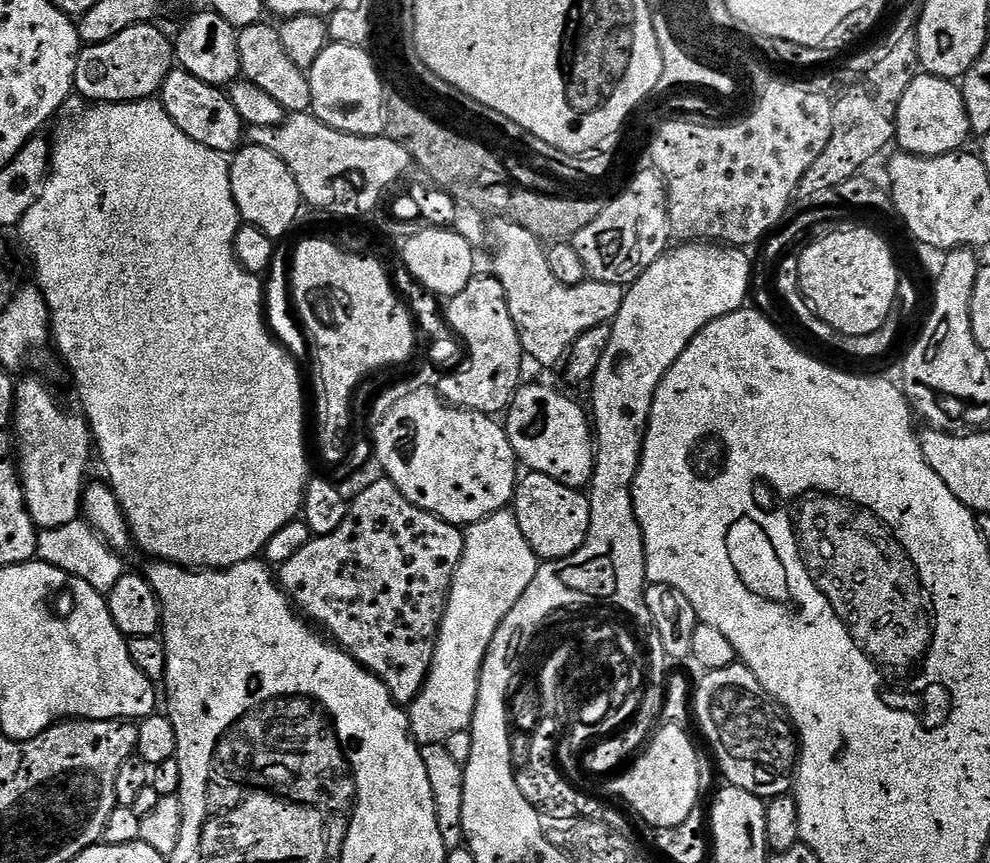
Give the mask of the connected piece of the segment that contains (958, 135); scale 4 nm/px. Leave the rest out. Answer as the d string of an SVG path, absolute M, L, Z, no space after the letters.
M917 74L914 82L906 86L902 102L898 102L895 143L903 151L916 156L941 156L947 152L959 152L970 137L972 127L966 112L966 102L961 85L931 74Z

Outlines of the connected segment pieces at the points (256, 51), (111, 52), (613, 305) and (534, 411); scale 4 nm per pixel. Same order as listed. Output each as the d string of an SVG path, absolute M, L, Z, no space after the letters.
M261 22L239 29L238 54L240 55L240 70L243 79L249 80L254 86L258 86L258 90L266 90L266 94L270 94L270 98L274 98L274 102L278 102L278 106L282 106L285 113L306 112L311 109L312 95L310 94L307 71L294 66L294 62L290 62L290 54L286 54L285 48L282 47L280 33L273 25L271 28L267 22Z
M156 24L131 25L112 38L105 41L96 40L89 43L76 59L76 86L75 91L81 92L88 102L98 104L126 104L130 100L147 100L155 97L164 84L164 79L174 67L174 44L164 32L155 28Z
M496 218L491 221L490 236L494 244L496 240L491 275L506 294L506 306L510 306L510 318L514 318L520 344L538 363L556 364L559 360L561 363L579 336L594 326L611 324L618 310L622 310L625 285L591 278L574 286L558 282L550 271L545 245L530 234L526 226L518 226L516 221L507 218Z
M528 384L516 393L506 409L506 431L517 461L528 472L546 474L571 488L587 489L596 465L594 428L590 416L568 396L548 384Z

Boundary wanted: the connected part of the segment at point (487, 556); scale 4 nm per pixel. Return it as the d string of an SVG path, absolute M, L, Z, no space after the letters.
M505 510L495 512L486 518L482 518L478 522L467 525L464 532L464 557L460 560L458 570L452 579L452 590L448 593L448 605L440 618L440 626L436 633L436 653L434 654L434 662L430 666L430 674L424 683L424 689L418 694L418 698L414 698L412 704L407 705L406 711L408 718L412 722L412 736L418 742L429 740L430 743L439 745L441 742L448 740L450 734L458 734L458 730L469 730L472 726L474 718L474 706L478 702L478 686L480 685L480 671L482 670L482 662L486 658L486 650L490 646L490 642L494 638L494 634L498 630L498 626L506 618L506 614L510 614L510 610L514 606L514 602L518 602L518 598L522 598L522 594L526 594L526 590L530 586L530 582L534 582L534 574L538 567L538 557L534 554L534 550L530 550L530 542L526 542L526 534L522 534L522 526L518 526L515 511Z

